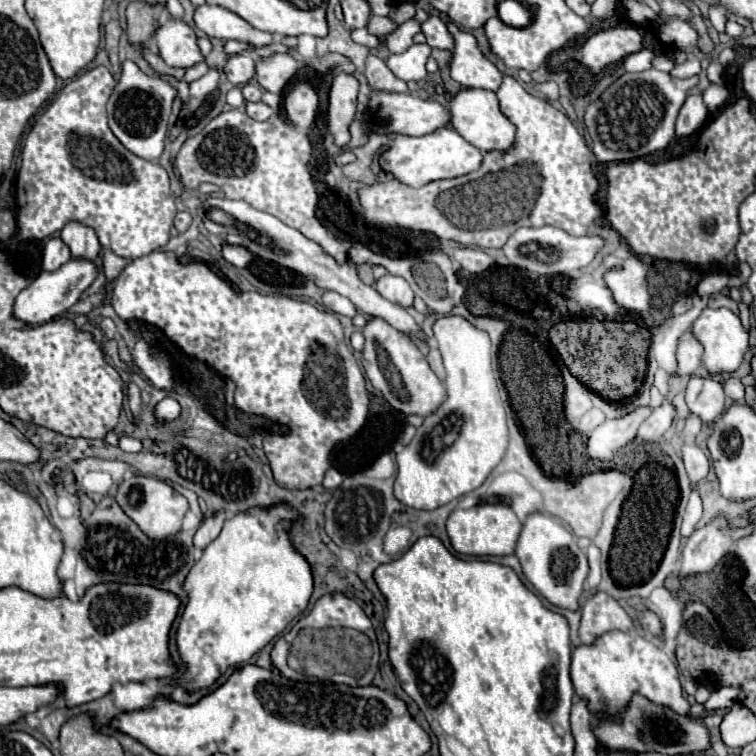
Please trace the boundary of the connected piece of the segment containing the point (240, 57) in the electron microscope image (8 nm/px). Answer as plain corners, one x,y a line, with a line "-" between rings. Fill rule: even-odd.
236,54
236,56
230,56
226,68
224,68
228,80
236,86
242,86
242,84
248,84
250,78
254,76
254,60
250,54

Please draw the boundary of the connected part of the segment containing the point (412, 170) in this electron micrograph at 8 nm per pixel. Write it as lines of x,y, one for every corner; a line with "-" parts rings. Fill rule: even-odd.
440,128
420,138
396,136
392,140
392,146
380,156
382,170
392,174
398,182
412,186
412,188
420,188
432,180
456,178
456,176
474,172
480,168
480,164
482,164
482,152
474,148
470,142
466,142
454,128
450,130

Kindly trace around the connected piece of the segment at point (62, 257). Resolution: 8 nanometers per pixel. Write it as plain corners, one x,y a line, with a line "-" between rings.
48,238
44,244
44,256
42,256
42,268
44,270
56,270
64,262
70,260
70,248
66,248
62,238

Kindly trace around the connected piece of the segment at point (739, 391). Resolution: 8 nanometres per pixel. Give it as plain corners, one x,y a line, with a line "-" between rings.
728,378
724,382
724,392
728,398
732,398
734,402
740,402
744,400
744,384
738,380
738,378

